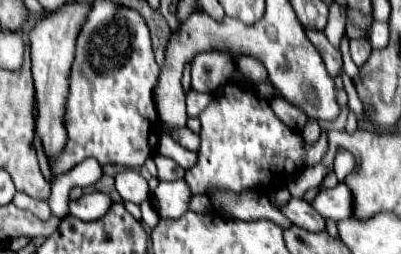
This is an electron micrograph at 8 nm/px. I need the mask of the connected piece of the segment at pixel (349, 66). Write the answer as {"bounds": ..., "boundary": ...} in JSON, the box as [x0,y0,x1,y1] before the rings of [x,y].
{"bounds":[340,34,359,79],"boundary":[[[344,34],[341,44],[340,44],[340,50],[342,53],[343,58],[343,69],[346,72],[346,74],[353,79],[356,77],[359,73],[359,68],[356,66],[356,64],[353,62],[350,52],[349,52],[349,38],[346,34]]]}

